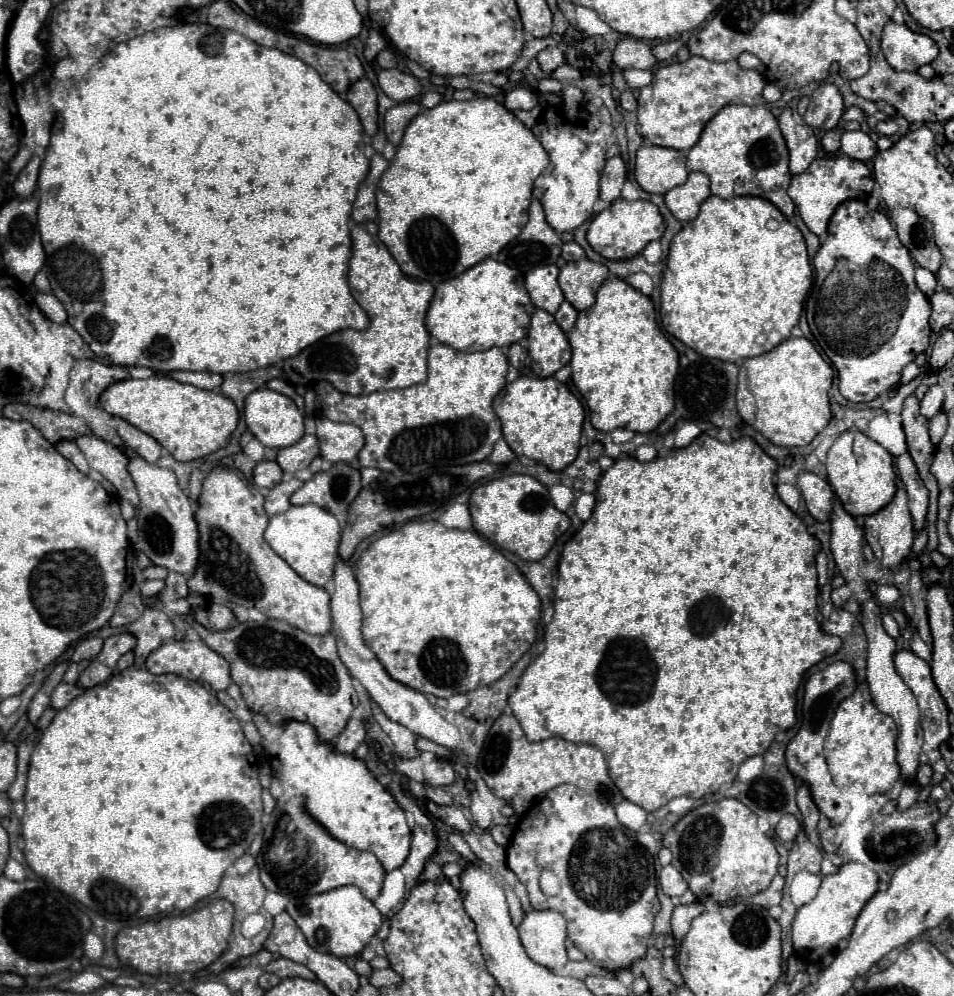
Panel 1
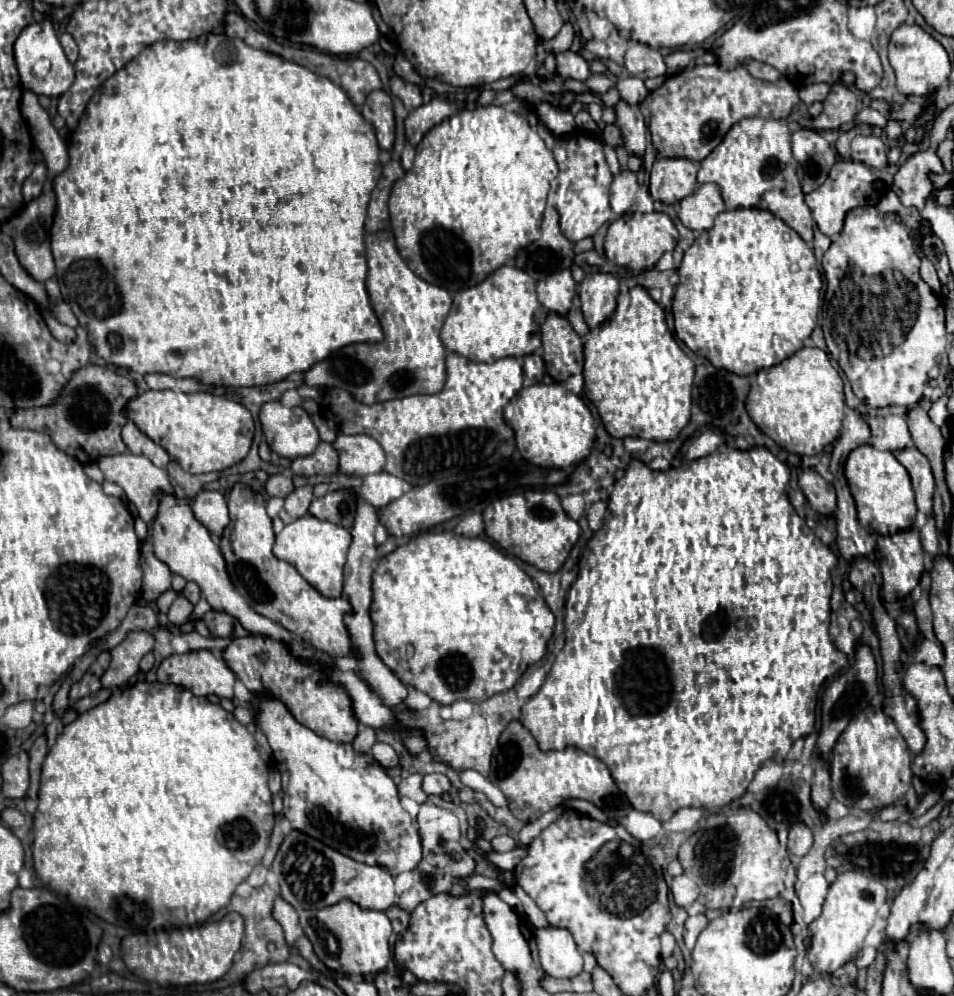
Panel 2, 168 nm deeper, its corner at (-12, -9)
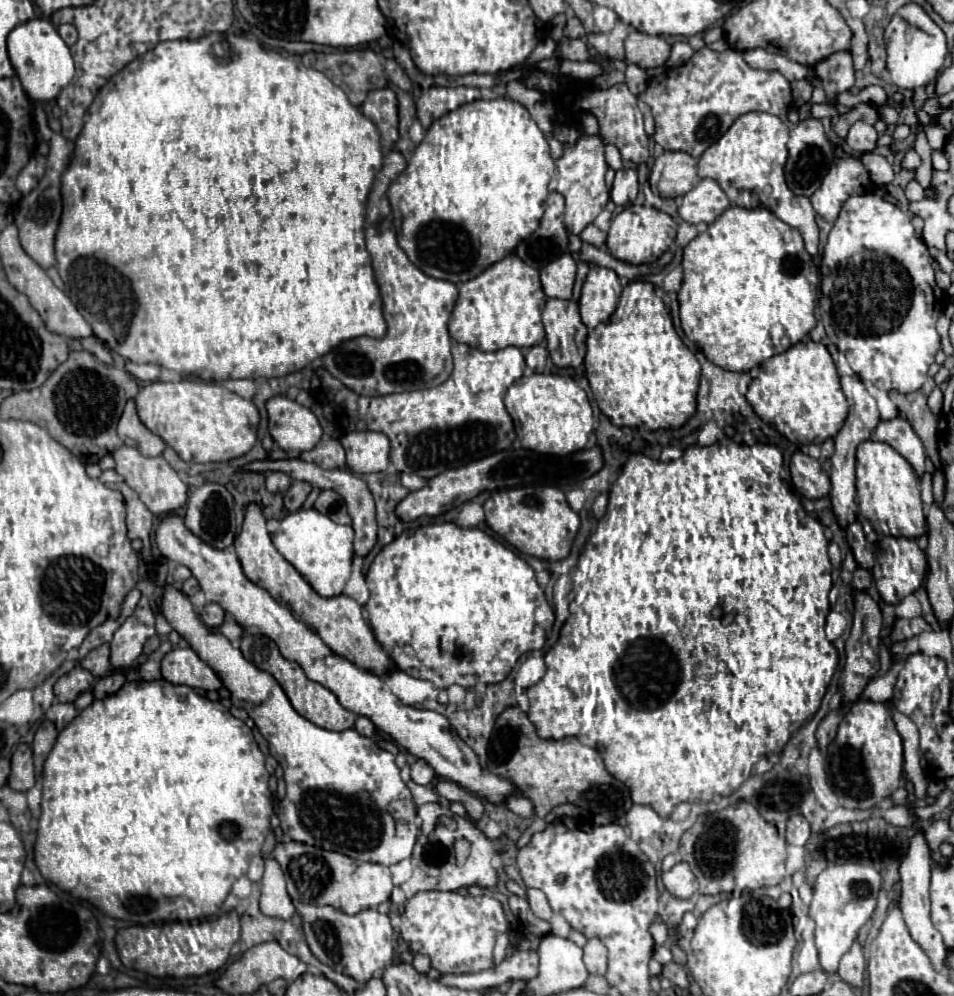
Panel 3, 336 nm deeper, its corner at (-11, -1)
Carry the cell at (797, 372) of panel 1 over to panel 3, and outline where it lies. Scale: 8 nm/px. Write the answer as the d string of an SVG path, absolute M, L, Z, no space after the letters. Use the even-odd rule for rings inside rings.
M812 339L796 343L788 351L762 363L758 377L749 385L746 399L764 423L770 423L784 437L800 445L808 445L812 441L820 445L834 437L848 415L848 401L840 387L838 369L828 349Z

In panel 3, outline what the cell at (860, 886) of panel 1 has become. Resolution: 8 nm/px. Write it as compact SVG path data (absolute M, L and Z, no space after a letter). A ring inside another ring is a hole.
M842 863L826 867L814 883L814 899L810 903L810 917L816 923L816 947L820 955L820 967L826 973L836 973L840 957L850 951L852 943L858 939L858 931L872 917L878 891L882 885L882 875L868 865L860 863Z

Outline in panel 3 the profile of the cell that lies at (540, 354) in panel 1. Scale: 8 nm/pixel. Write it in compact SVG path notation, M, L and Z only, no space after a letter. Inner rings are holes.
M548 299L542 311L548 353L556 367L580 367L586 355L588 329L580 321L578 305L564 299Z

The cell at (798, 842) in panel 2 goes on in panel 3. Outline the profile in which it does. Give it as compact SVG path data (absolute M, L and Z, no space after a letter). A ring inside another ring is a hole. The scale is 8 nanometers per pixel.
M792 815L786 829L786 841L790 845L806 845L810 839L810 825L802 815Z

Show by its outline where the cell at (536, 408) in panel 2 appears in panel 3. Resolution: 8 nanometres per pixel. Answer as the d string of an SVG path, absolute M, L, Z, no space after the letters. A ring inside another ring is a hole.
M542 375L520 377L510 385L504 405L514 421L516 435L522 447L544 455L568 455L586 447L592 429L594 414L588 395L570 375Z

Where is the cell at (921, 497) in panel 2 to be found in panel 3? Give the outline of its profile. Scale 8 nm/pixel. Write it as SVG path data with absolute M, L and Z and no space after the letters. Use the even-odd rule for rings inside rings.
M902 417L892 421L880 421L876 427L876 439L894 447L916 471L918 477L926 473L926 451L914 429Z

